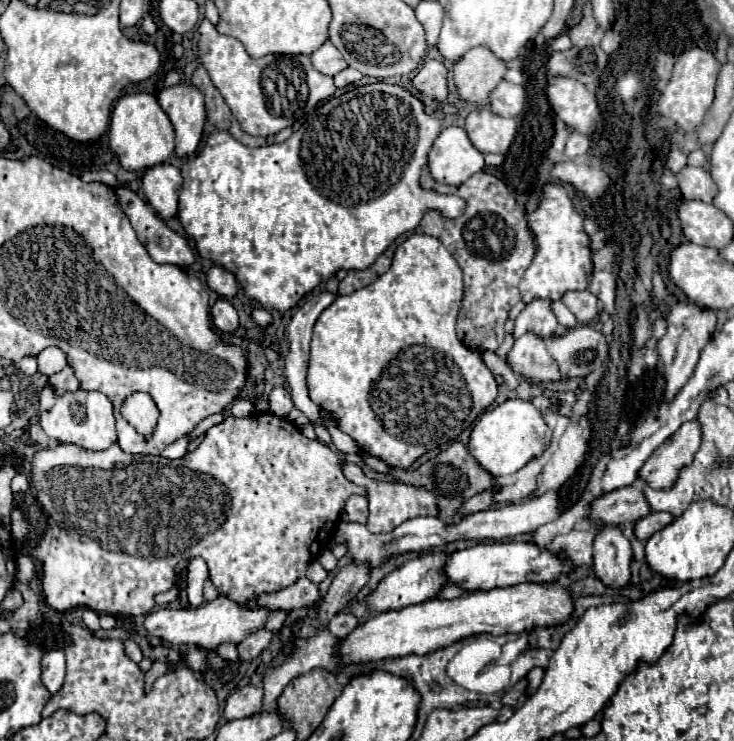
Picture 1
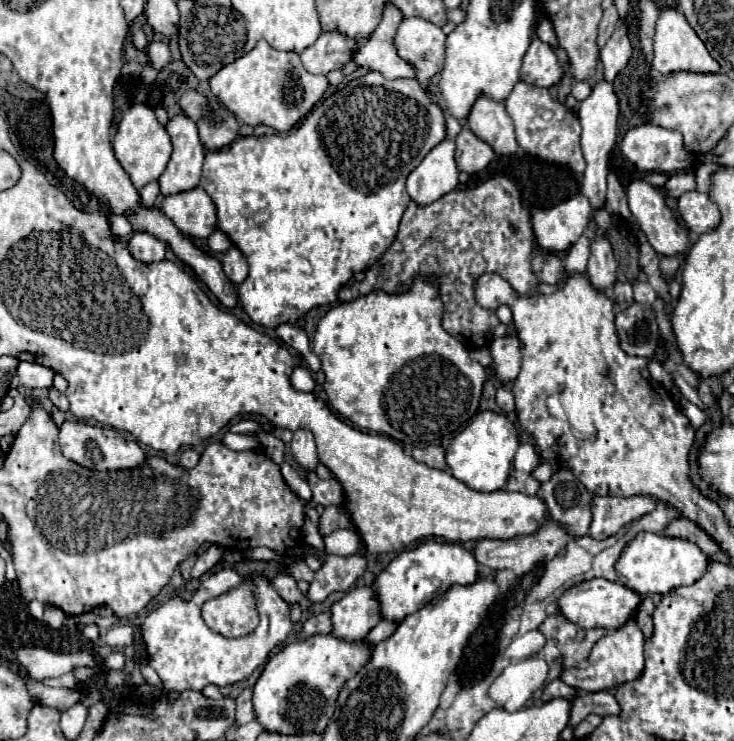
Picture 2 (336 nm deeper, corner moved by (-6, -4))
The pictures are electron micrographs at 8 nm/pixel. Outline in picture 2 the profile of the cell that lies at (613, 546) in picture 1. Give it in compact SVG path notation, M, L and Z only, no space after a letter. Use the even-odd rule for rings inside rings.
M631 618L627 620L621 628L613 630L611 634L605 634L595 648L591 650L589 656L589 666L585 670L579 668L565 668L561 672L561 680L577 690L585 690L585 692L599 692L599 690L609 690L609 688L617 688L623 682L635 680L639 676L639 672L643 670L643 632L639 630L637 622Z

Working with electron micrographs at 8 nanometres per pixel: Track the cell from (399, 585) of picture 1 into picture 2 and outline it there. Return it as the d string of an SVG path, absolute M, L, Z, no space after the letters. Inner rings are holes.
M369 586L353 588L337 604L333 604L331 620L333 620L333 634L335 636L343 636L343 640L363 640L371 632L371 628L377 626L379 620L381 620L377 592Z

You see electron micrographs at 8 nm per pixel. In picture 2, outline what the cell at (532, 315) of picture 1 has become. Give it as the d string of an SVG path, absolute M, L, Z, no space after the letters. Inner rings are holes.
M515 334L493 340L491 344L491 356L495 362L493 372L495 376L499 376L501 382L511 382L519 376L523 362L521 350L523 350L523 342Z

